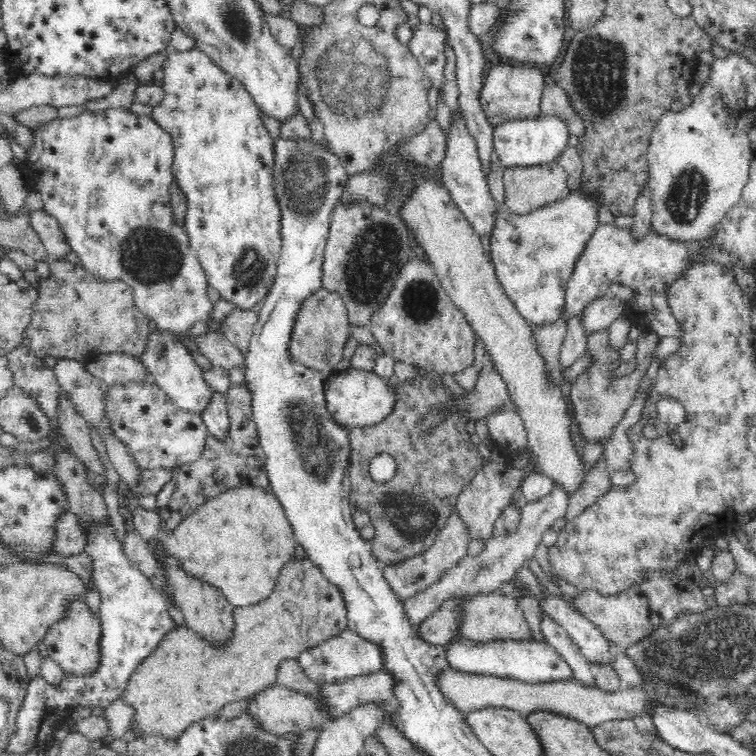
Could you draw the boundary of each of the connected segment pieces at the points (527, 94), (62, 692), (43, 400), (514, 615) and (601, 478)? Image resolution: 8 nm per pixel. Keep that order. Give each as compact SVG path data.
M536 65L530 68L520 66L496 66L486 74L484 88L480 94L480 100L488 122L494 128L506 124L513 119L525 119L539 117L541 113L541 98L545 88L544 74Z
M110 524L105 527L92 527L87 535L85 552L94 563L94 583L100 591L101 602L99 604L99 620L101 621L101 638L98 642L98 666L90 674L71 674L62 672L62 678L58 684L50 684L40 672L29 676L29 683L26 687L24 706L17 713L15 730L10 734L8 746L6 741L1 741L6 753L28 754L32 750L46 750L49 747L51 734L62 724L66 724L69 714L78 707L106 709L112 705L126 690L129 678L136 672L136 669L152 654L160 642L175 627L170 616L168 602L164 594L158 594L158 590L152 586L148 578L137 570L125 556L123 545L115 528Z
M23 346L8 352L7 358L14 380L12 386L22 387L24 392L29 392L36 399L51 420L52 431L57 436L56 406L58 406L58 392L61 392L62 388L53 369L46 368L42 357L38 357L34 351Z
M496 592L472 597L472 600L468 600L466 606L463 606L463 616L464 622L462 622L462 628L460 628L460 637L455 640L464 638L474 642L486 642L497 639L530 639L533 637L532 627L528 625L524 611L518 605L517 598L508 597L506 594Z
M604 454L600 460L589 466L593 467L586 470L580 486L569 496L567 513L565 514L567 520L576 518L576 515L588 508L593 502L596 502L598 496L606 494L608 490L613 488Z

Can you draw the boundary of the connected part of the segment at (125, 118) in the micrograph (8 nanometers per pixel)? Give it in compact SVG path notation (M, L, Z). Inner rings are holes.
M108 109L104 112L94 114L84 111L82 114L72 119L52 120L50 124L42 127L39 131L33 133L33 149L27 150L27 159L21 164L23 174L28 181L32 183L34 190L40 192L43 200L44 211L50 216L56 218L62 232L71 246L71 250L79 257L79 262L86 267L92 274L103 280L114 280L121 278L128 283L133 290L135 305L146 315L151 318L154 325L160 330L169 330L177 332L178 335L189 340L189 331L196 322L206 322L212 316L212 300L208 298L207 278L203 266L198 260L196 252L190 247L188 235L183 226L177 226L172 217L172 207L170 207L170 188L172 182L172 173L170 173L170 164L174 159L174 150L172 138L168 132L162 130L151 116L137 116L128 113L126 109L114 110Z

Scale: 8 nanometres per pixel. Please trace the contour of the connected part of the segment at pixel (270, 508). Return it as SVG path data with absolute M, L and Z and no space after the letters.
M238 484L198 505L178 528L163 534L160 543L192 577L220 589L232 606L242 607L272 593L280 570L296 552L297 538L272 490Z

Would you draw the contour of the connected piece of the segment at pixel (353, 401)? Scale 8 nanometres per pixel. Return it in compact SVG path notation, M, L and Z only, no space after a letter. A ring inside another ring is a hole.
M349 368L334 372L325 381L325 399L328 410L340 425L368 427L382 422L395 407L397 394L393 386L388 386L387 378L378 375L374 370L361 371Z

